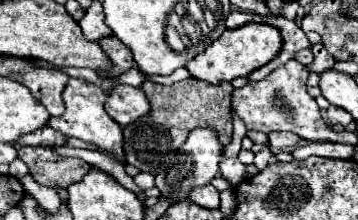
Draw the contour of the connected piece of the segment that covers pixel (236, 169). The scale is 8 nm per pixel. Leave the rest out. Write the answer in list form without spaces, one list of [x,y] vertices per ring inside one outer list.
[[[223,158],[221,160],[221,174],[225,178],[229,178],[229,182],[233,182],[233,186],[237,186],[243,180],[245,164],[241,164],[237,158]]]

